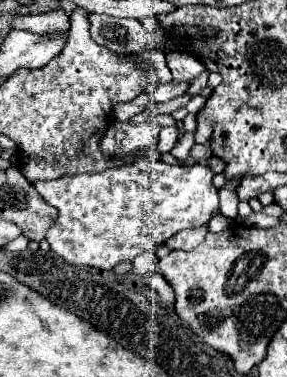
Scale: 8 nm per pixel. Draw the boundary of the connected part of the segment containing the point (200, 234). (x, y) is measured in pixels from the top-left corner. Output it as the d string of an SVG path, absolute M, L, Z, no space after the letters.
M203 225L199 229L185 229L183 233L177 233L175 237L171 237L171 241L167 241L169 249L183 249L183 251L191 251L197 245L201 245L205 241L209 233L209 227Z

